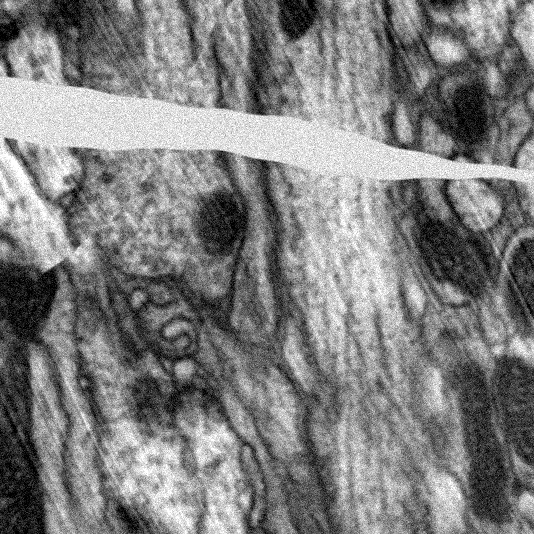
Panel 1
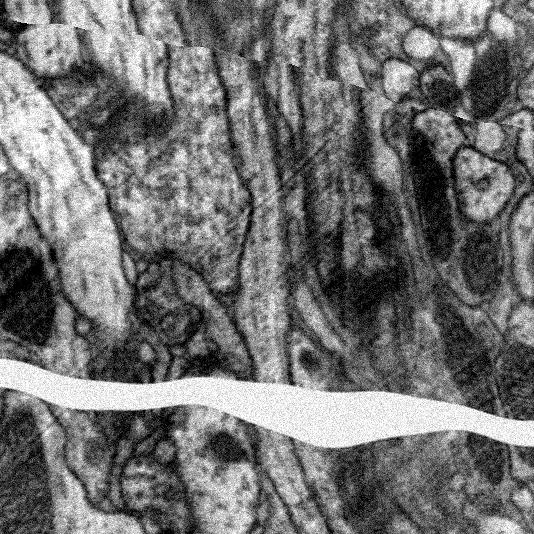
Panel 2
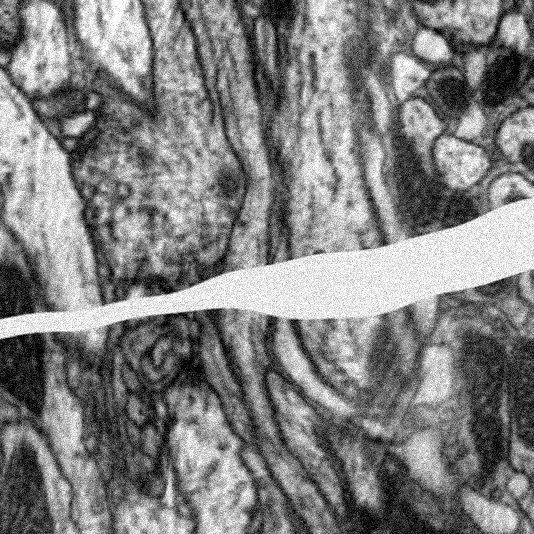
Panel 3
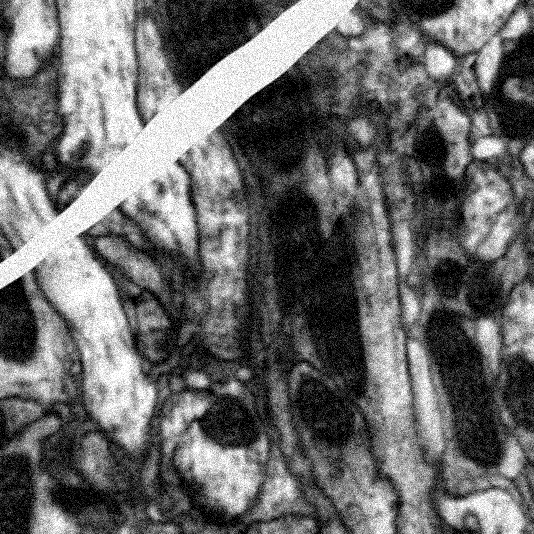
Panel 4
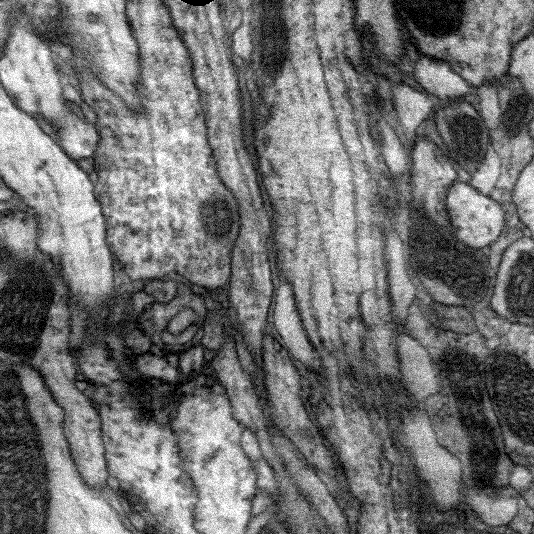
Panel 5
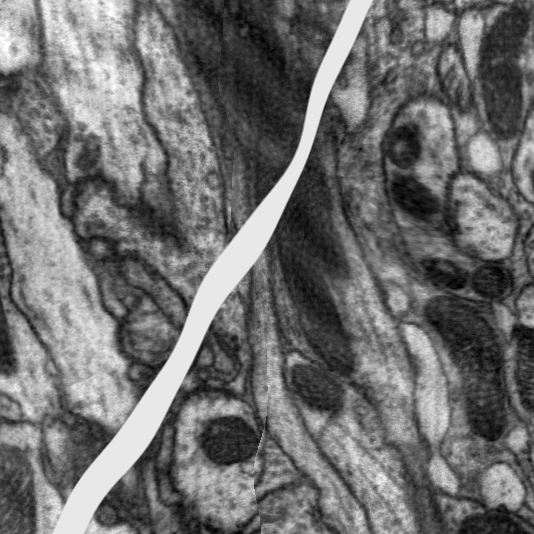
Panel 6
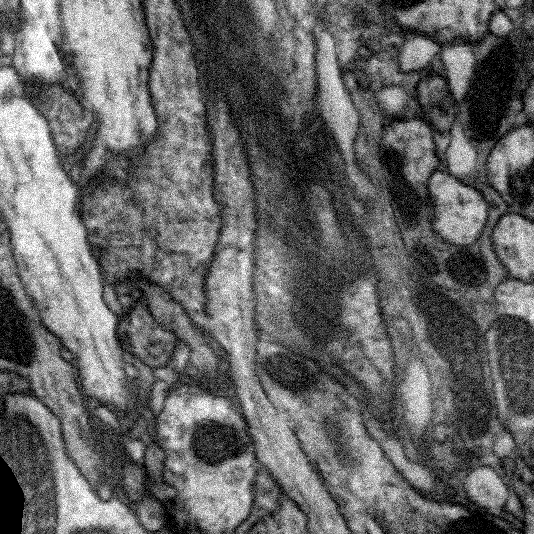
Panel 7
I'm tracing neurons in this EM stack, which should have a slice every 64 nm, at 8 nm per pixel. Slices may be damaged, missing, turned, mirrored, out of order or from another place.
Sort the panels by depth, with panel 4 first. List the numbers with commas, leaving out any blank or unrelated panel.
4, 6, 7, 2, 3, 5, 1

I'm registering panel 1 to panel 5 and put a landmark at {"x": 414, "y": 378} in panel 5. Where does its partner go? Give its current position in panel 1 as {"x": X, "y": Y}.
{"x": 423, "y": 398}

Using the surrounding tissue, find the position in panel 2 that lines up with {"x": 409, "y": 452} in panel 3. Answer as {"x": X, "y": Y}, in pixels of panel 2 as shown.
{"x": 409, "y": 468}

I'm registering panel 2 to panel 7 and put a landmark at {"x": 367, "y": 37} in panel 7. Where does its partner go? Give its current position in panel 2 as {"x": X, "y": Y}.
{"x": 379, "y": 10}

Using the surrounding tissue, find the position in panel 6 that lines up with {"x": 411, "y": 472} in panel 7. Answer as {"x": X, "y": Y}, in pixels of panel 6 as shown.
{"x": 429, "y": 470}

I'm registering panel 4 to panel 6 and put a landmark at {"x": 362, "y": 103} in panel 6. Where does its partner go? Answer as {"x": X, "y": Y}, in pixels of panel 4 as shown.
{"x": 371, "y": 131}

